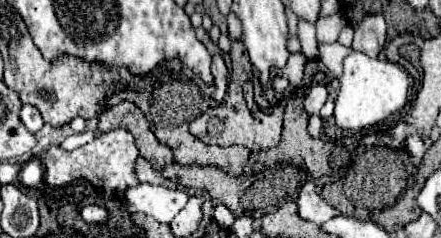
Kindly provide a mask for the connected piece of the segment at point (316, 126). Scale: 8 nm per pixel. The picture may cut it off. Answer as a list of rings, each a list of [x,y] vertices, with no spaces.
[[[312,115],[312,117],[310,117],[308,131],[310,131],[310,135],[312,135],[312,137],[318,137],[318,139],[322,139],[322,141],[330,141],[330,139],[322,133],[322,119],[320,119],[320,117],[316,117],[316,115]]]

